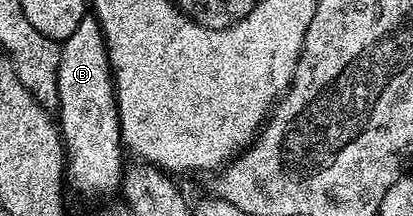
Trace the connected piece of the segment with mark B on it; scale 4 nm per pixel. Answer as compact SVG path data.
M96 18L79 20L79 28L60 43L59 104L55 111L65 148L65 177L70 191L85 198L117 194L121 188L123 143L117 111L117 87L109 65L109 48Z

